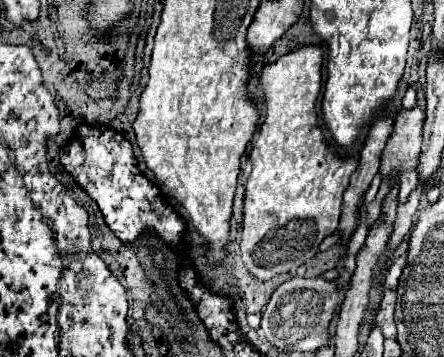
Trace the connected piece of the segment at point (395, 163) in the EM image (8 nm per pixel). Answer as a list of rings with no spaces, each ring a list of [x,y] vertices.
[[[416,102],[412,110],[402,110],[396,116],[394,132],[382,152],[382,176],[388,176],[388,172],[396,170],[396,180],[402,170],[416,168],[416,160],[420,154],[422,144],[422,128],[424,128],[426,112]]]

